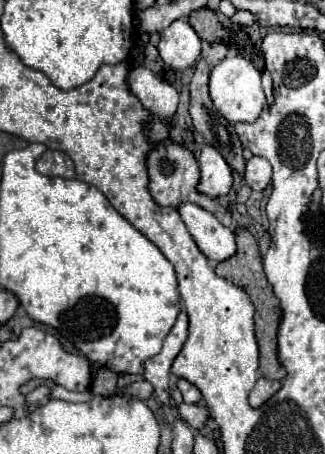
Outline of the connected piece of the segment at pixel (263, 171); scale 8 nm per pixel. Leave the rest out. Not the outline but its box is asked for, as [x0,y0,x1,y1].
[244,157,272,189]

